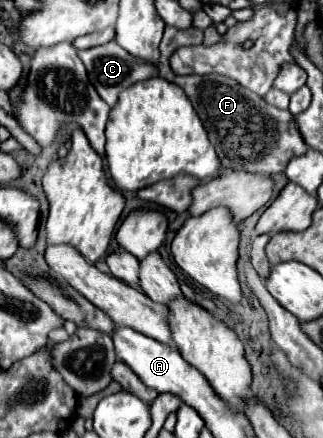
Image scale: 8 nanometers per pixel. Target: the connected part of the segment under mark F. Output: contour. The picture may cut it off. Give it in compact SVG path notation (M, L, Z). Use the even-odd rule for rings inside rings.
M165 28L163 40L161 40L161 58L159 58L159 76L179 84L187 96L191 98L211 144L215 146L215 152L225 168L231 170L245 170L245 172L257 172L257 174L279 174L287 168L289 160L293 156L303 156L307 152L307 144L297 132L295 118L289 110L275 108L267 104L261 96L249 92L247 88L241 88L233 78L227 76L179 76L171 70L169 58L171 54L181 46L195 46L203 42L203 30L199 28Z

